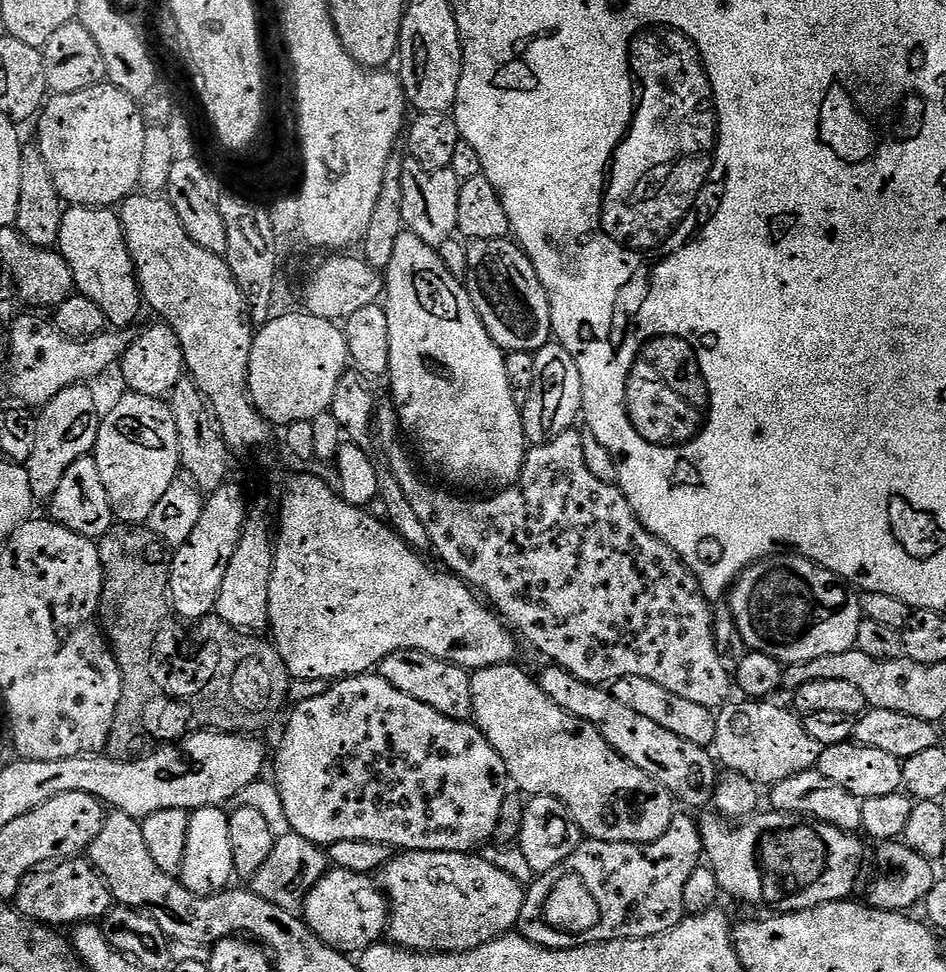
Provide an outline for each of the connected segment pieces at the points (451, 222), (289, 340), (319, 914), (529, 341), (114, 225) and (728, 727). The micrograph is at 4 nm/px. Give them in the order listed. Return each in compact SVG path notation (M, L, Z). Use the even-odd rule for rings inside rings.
M405 159L400 169L403 227L413 232L422 242L439 246L453 239L458 222L458 194L460 181L451 167L424 168L416 160Z
M303 310L285 316L273 315L267 323L259 325L252 337L250 356L258 362L258 376L248 378L254 380L248 382L248 396L259 412L276 404L276 410L268 410L276 412L276 426L310 422L318 414L329 411L334 390L338 390L338 382L350 368L343 327ZM304 344L308 358L294 358L304 354Z
M333 867L308 889L302 900L302 919L326 946L345 954L359 954L385 935L390 908L384 894L370 880L365 875Z
M508 238L473 240L466 249L468 296L490 338L505 353L535 354L553 339L553 334L548 319L548 295L540 286L540 279L530 258L519 244Z
M65 207L60 218L58 251L70 266L70 274L76 283L75 291L95 302L109 325L128 326L124 324L135 320L142 309L142 297L124 242L124 231L120 228L119 215L111 207Z
M729 702L716 712L716 733L714 734L714 756L727 771L737 772L750 778L757 786L771 786L782 782L782 778L790 778L794 774L811 772L819 765L822 745L814 742L810 734L806 734L803 721L795 711L787 712L772 702Z

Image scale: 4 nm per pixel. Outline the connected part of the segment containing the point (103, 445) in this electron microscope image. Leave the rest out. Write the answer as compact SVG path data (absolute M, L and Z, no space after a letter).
M125 391L124 397L113 406L107 413L103 413L100 421L100 429L96 432L96 446L94 449L94 459L98 466L98 474L102 474L102 486L106 486L106 498L110 498L110 506L112 507L112 515L117 521L120 520L124 524L140 524L149 519L154 510L154 506L158 506L158 498L162 498L162 494L166 494L166 490L170 490L172 485L177 483L176 464L178 468L178 457L180 454L180 439L176 430L176 418L171 407L164 405L163 399L155 396L147 396L146 394L138 394L137 392Z

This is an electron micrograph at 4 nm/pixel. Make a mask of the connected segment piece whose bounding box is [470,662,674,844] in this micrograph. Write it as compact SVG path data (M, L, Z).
M515 663L495 664L475 669L471 673L472 715L480 733L488 739L490 746L498 750L508 771L508 779L517 784L529 797L549 796L568 807L572 820L588 840L622 842L623 844L649 844L671 826L674 819L672 804L674 798L658 783L652 780L638 766L626 762L610 747L606 738L590 722L571 716L562 706L553 702Z

